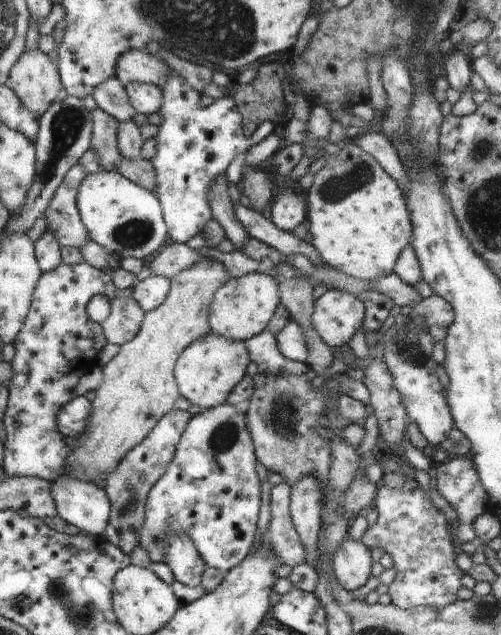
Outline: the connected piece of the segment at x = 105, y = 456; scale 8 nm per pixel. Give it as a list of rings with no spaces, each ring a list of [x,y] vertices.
[[[203,258],[170,279],[170,291],[164,303],[146,312],[134,339],[121,345],[115,357],[103,366],[104,381],[91,401],[92,415],[88,427],[75,439],[78,443],[68,455],[68,477],[84,482],[106,479],[120,459],[173,409],[180,397],[174,377],[176,360],[190,343],[211,332],[208,308],[212,296],[230,278],[222,263]]]

